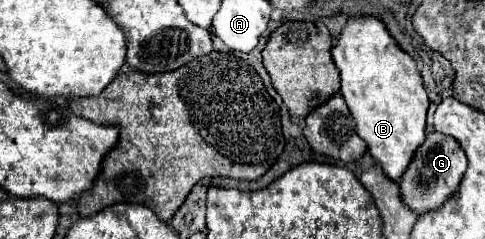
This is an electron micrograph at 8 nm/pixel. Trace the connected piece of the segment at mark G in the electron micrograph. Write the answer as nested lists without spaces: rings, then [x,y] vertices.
[[[429,133],[399,179],[401,201],[405,201],[405,205],[409,205],[409,209],[413,209],[415,215],[439,209],[441,203],[445,203],[449,197],[453,197],[453,193],[457,193],[465,169],[467,169],[467,155],[461,149],[461,145],[453,137]]]

